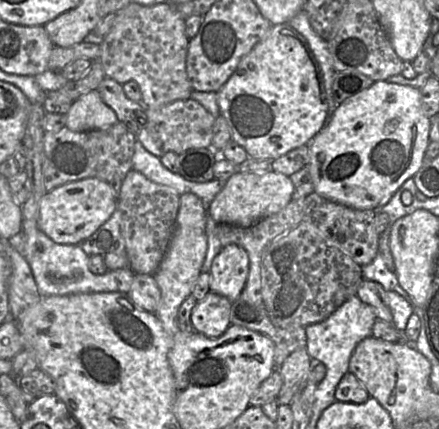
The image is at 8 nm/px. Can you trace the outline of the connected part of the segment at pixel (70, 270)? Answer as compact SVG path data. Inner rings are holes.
M22 220L22 230L16 236L17 246L29 263L40 295L69 295L77 293L114 292L118 290L115 272L95 275L89 269L90 257L107 253L119 254L113 235L103 231L99 237L91 235L78 245L58 244L43 233L36 220Z

